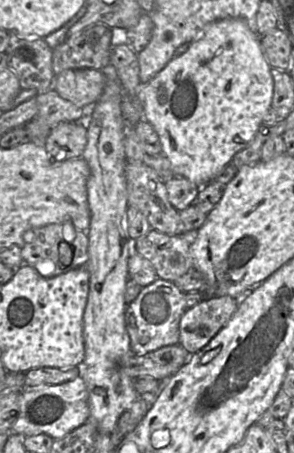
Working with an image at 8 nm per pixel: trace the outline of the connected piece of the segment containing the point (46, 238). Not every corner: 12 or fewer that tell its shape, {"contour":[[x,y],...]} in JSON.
{"contour":[[70,221],[28,230],[24,263],[45,278],[84,267],[87,232]]}

